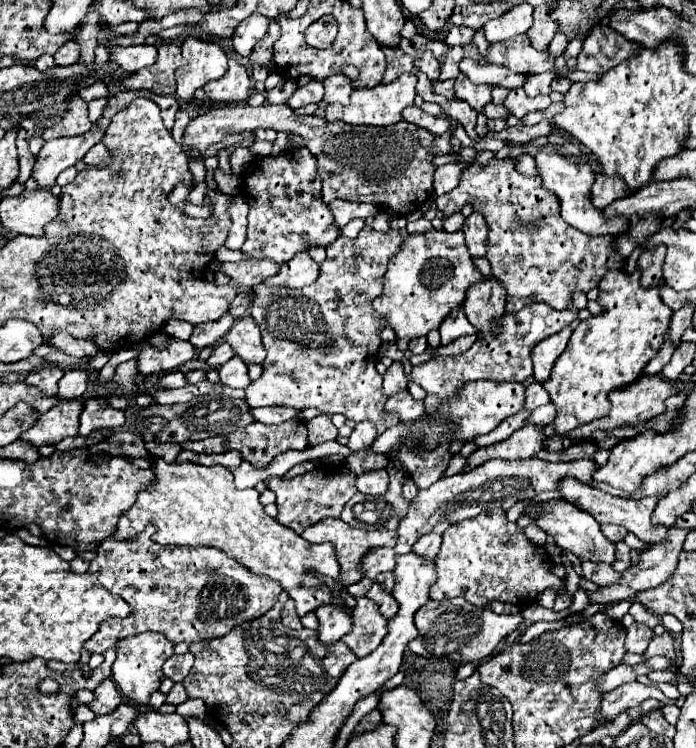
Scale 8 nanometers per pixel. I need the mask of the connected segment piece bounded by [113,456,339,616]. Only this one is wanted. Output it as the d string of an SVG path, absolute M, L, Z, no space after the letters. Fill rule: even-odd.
M149 456L149 464L155 478L147 488L139 490L131 510L119 516L113 538L133 538L141 534L147 524L153 524L157 528L153 542L157 544L221 548L251 572L277 580L295 600L299 616L333 600L331 588L323 580L309 576L309 570L313 568L319 574L337 580L339 564L335 562L335 548L329 544L309 544L293 530L269 518L259 502L259 492L255 488L235 488L229 468L207 468L193 462L175 462L175 466L169 466L153 456Z

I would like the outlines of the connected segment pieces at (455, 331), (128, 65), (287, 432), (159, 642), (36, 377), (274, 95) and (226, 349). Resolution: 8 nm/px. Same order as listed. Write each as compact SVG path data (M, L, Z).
M463 308L459 310L453 310L445 320L443 324L439 326L439 332L441 332L441 344L449 344L453 342L455 338L459 336L465 336L465 334L475 334L477 330L467 322L467 316L463 314Z
M149 44L141 46L111 46L109 60L127 72L137 72L145 66L151 66L157 60L157 48Z
M299 418L287 420L287 422L283 422L279 426L253 422L247 428L237 428L235 432L231 432L227 436L213 436L209 440L199 440L199 442L183 442L183 448L185 450L195 450L197 453L220 454L227 452L227 450L239 450L241 456L243 456L243 460L251 462L257 468L269 464L281 452L287 452L287 450L305 450L308 447L307 428Z
M145 632L119 642L117 660L113 664L113 680L127 702L139 708L147 708L151 694L157 692L161 686L161 678L163 678L161 666L171 654L173 654L173 644L159 632Z
M53 366L53 368L41 368L41 370L35 370L35 372L27 374L23 380L25 380L27 384L31 384L31 386L43 390L43 394L51 396L51 394L57 392L57 382L59 382L61 376L63 376L61 368Z
M285 80L283 84L277 84L271 92L267 92L267 102L271 102L271 104L285 104L295 90L297 90L297 82Z
M221 342L215 350L213 350L213 354L209 356L209 364L211 366L221 366L223 362L229 362L231 358L235 356L235 350L231 350L231 344L229 342Z

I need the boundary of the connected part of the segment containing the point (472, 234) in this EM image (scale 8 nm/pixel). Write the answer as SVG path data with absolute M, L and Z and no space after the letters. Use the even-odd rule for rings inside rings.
M473 212L467 216L463 234L467 240L467 248L473 256L485 256L485 238L487 238L487 224L483 222L483 216L479 212Z

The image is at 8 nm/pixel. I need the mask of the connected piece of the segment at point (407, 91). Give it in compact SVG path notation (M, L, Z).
M401 74L397 80L393 80L391 84L379 84L375 88L355 88L355 92L351 94L351 104L349 106L341 106L341 104L329 104L325 108L325 118L329 122L341 120L347 124L365 124L365 126L391 126L395 122L399 122L403 118L403 108L413 104L413 98L417 94L415 90L417 84L417 76L413 74Z

